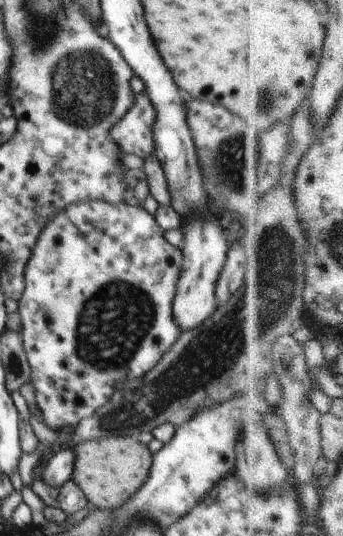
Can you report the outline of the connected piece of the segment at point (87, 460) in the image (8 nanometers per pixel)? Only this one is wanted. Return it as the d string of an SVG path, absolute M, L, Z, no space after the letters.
M136 436L88 440L77 444L74 450L75 470L71 479L97 509L117 508L121 500L133 496L133 492L147 480L152 454L147 445L141 443Z

